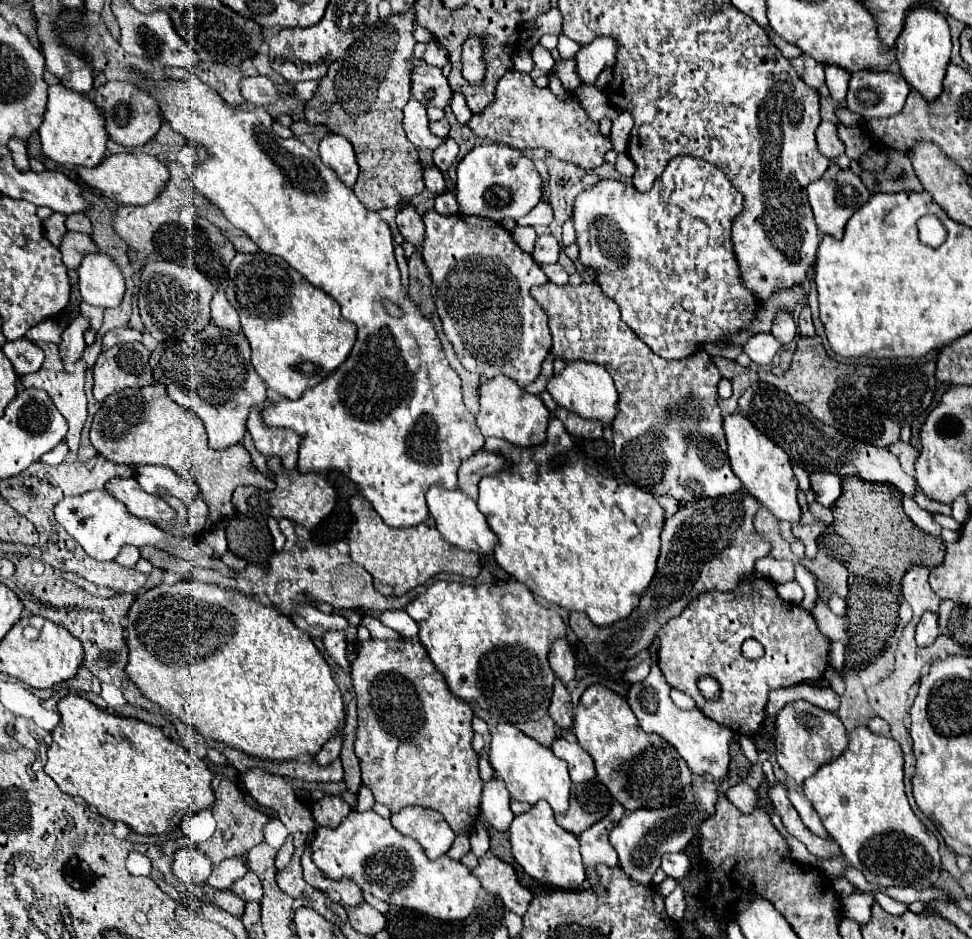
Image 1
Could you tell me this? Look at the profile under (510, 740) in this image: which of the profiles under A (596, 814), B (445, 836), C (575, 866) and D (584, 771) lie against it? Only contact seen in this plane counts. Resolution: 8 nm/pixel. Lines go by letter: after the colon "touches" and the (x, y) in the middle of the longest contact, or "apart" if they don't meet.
A: touches (569, 800)
B: apart
C: touches (548, 803)
D: touches (564, 761)

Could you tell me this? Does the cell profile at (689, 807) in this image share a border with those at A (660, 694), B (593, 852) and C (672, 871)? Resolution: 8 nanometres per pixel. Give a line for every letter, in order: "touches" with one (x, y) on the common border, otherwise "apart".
A: touches (707, 774)
B: touches (611, 843)
C: touches (668, 852)

